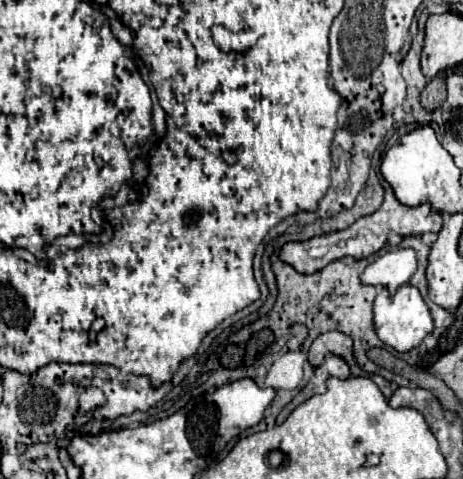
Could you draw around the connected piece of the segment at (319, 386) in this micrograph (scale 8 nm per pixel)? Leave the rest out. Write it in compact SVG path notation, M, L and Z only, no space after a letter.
M325 356L325 360L321 362L321 366L315 368L313 378L309 380L311 386L313 386L313 392L323 392L325 390L325 382L331 376L341 378L341 380L345 380L345 378L351 376L349 374L349 366L343 360L339 360L339 356Z

